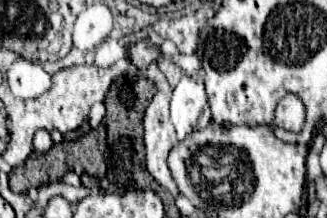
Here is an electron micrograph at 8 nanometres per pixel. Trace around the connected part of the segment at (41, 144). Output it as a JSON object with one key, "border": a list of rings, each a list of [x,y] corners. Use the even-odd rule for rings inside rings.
{"border":[[[48,130],[36,132],[36,136],[34,136],[34,150],[36,150],[36,152],[46,152],[46,150],[52,148],[52,144],[54,144],[54,142],[52,142]]]}

